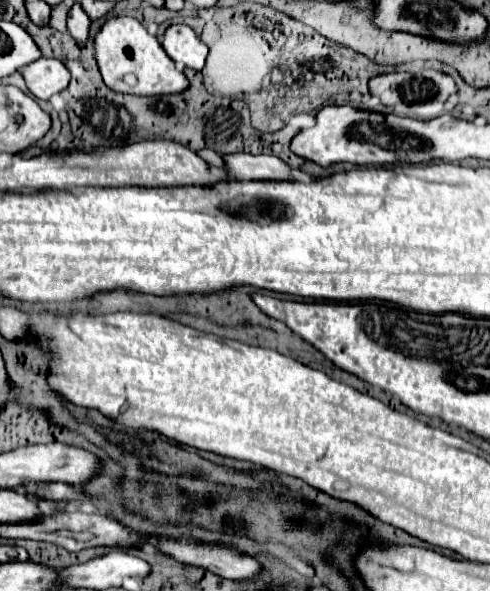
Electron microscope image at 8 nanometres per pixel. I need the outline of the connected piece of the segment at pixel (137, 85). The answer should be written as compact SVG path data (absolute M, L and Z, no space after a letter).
M111 17L107 19L97 35L95 35L95 59L99 65L99 71L103 75L103 81L107 87L119 91L119 93L131 93L131 95L171 95L181 93L189 87L187 77L175 67L171 57L163 51L161 43L155 35L149 35L147 29L133 17Z

